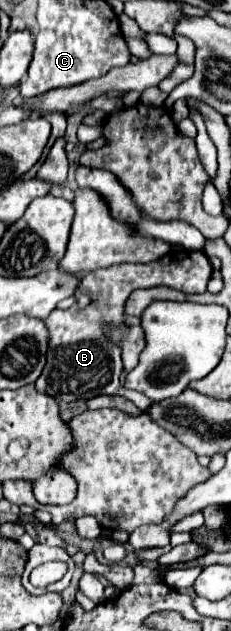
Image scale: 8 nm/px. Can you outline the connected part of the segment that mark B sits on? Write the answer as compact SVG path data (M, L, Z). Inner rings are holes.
M183 249L169 251L165 257L153 263L123 263L121 267L107 267L85 275L79 285L77 303L67 311L53 309L45 319L45 327L49 331L49 347L43 373L35 381L37 391L55 399L65 399L65 403L79 399L87 401L97 395L119 395L119 389L123 387L121 353L119 347L113 347L113 343L105 339L105 329L101 329L101 325L123 323L123 305L135 289L165 285L185 293L205 293L211 273L213 267L205 253Z

